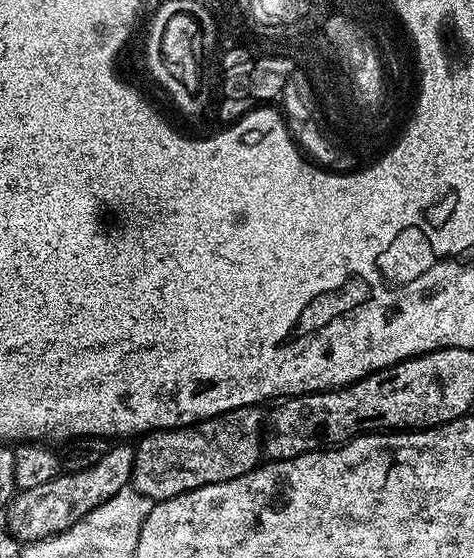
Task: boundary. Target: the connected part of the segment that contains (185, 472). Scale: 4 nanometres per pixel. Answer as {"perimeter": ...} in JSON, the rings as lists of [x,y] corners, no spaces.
{"perimeter":[[[257,406],[236,408],[187,428],[145,433],[135,444],[132,488],[156,502],[247,474],[263,460],[263,429],[267,416],[261,411]]]}

